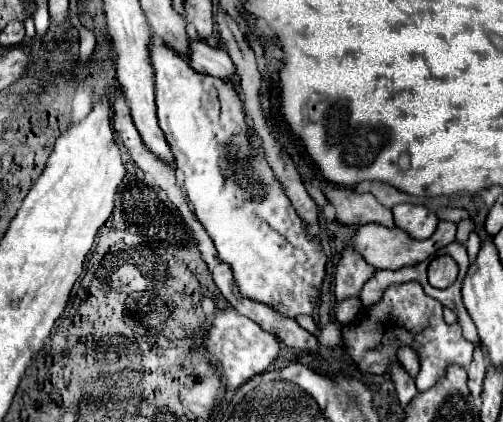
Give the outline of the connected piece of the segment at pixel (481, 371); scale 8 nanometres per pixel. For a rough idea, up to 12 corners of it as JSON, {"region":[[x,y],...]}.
{"region":[[480,348],[468,368],[468,388],[478,402],[486,360]]}

